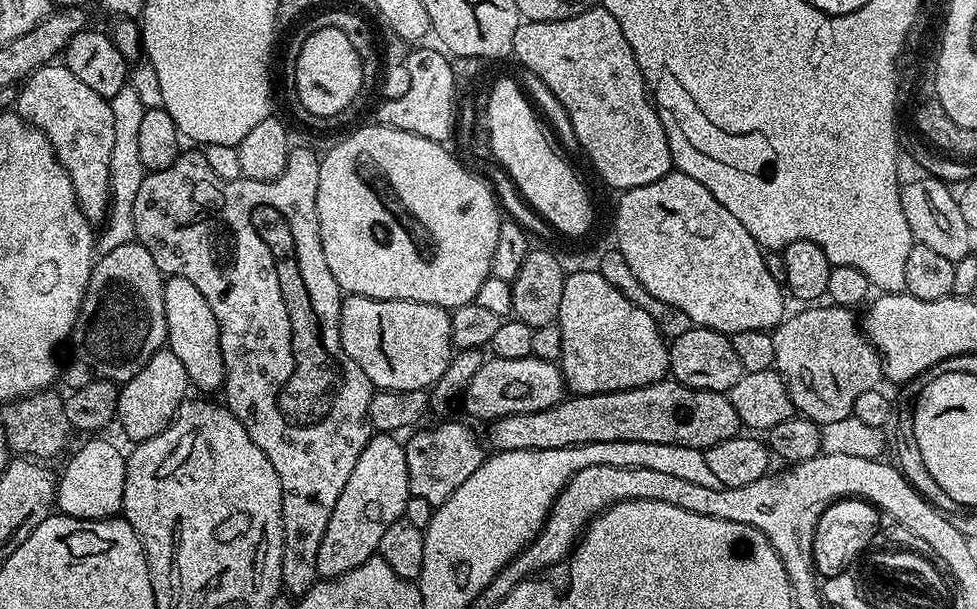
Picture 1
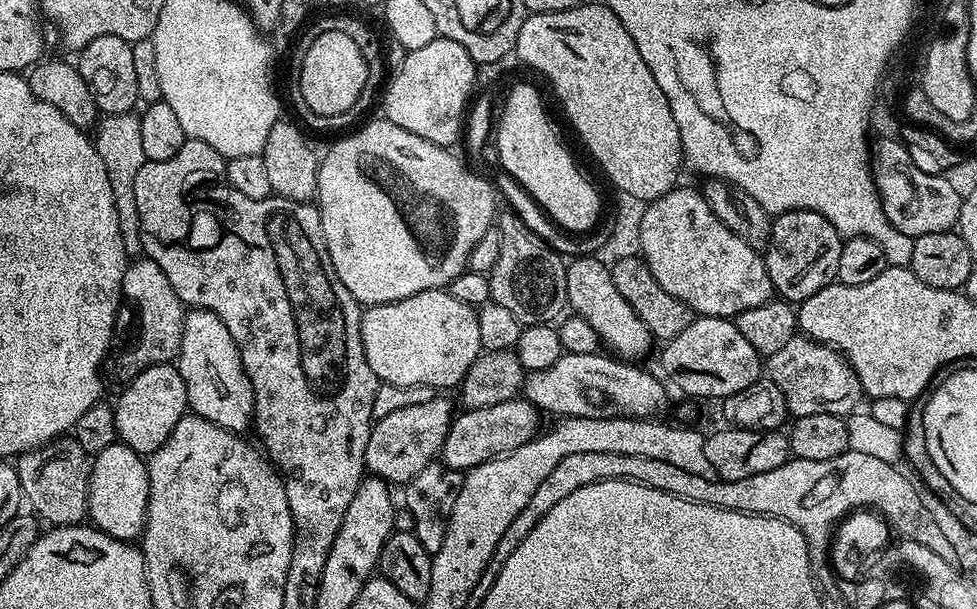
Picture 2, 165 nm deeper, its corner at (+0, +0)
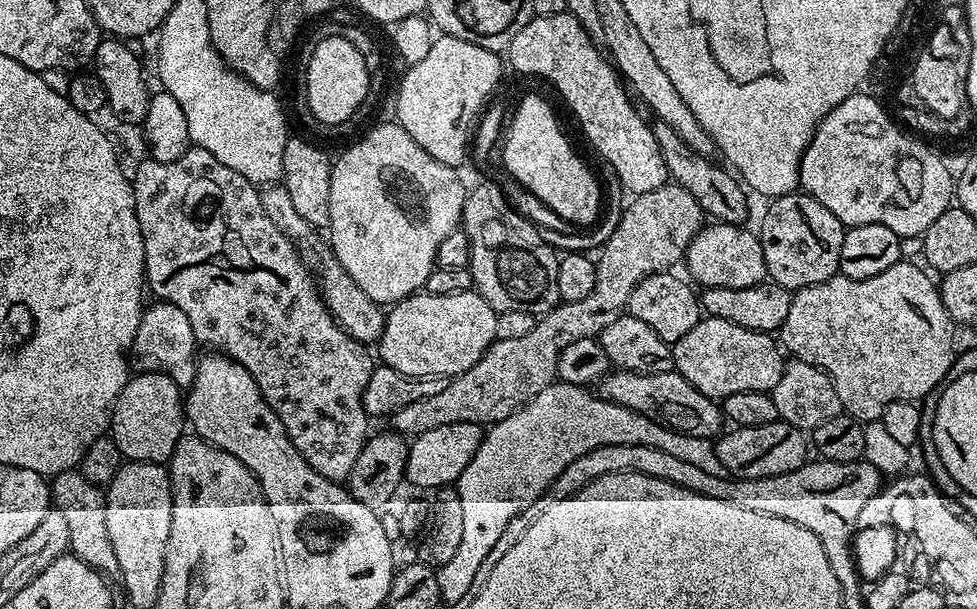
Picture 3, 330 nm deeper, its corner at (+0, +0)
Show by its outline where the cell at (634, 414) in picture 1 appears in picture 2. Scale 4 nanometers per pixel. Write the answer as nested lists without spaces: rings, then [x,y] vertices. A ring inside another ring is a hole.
[[[523,398],[498,402],[498,406],[469,408],[461,413],[461,416],[459,413],[453,419],[439,455],[439,459],[447,468],[457,470],[477,468],[495,460],[497,456],[518,450],[522,445],[529,444],[542,428],[540,409]]]

